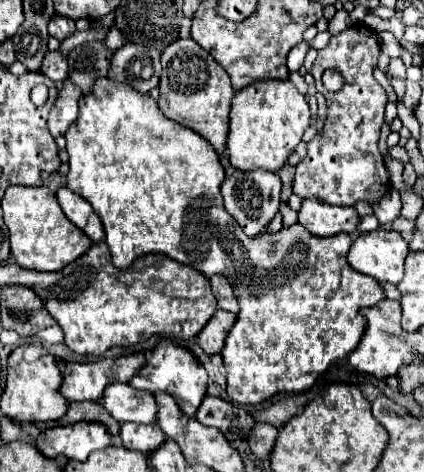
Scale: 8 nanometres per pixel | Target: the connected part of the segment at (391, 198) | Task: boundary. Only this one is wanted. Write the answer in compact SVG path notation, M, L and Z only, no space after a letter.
M389 190L385 194L383 200L379 200L379 204L373 204L375 216L379 218L381 224L393 222L399 214L401 214L401 200L399 200L399 192L397 190Z

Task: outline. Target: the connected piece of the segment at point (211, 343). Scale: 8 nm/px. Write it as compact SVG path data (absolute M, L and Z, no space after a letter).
M217 310L215 316L211 316L211 320L205 324L201 334L197 336L197 342L207 356L219 354L223 350L225 336L227 336L227 332L231 330L233 324L235 324L235 316L231 312Z

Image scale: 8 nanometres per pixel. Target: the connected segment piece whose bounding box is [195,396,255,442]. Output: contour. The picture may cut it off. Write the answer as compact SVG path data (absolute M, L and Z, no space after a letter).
M213 396L203 398L195 418L205 426L219 428L231 442L247 438L247 432L255 424L255 420L241 406Z

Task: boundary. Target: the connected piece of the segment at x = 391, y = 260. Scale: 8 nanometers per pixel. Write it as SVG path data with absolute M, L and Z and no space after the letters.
M379 228L359 234L347 260L353 270L371 276L377 282L397 284L403 278L403 262L407 254L407 242L399 232Z

